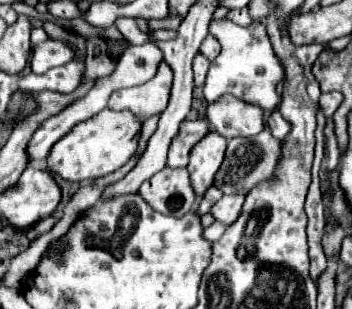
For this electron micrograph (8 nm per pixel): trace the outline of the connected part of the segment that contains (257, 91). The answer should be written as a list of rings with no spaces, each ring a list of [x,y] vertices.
[[[212,20],[210,34],[220,42],[222,50],[218,58],[210,64],[204,84],[204,98],[208,102],[216,102],[220,96],[232,94],[244,102],[252,102],[264,108],[266,112],[272,112],[280,104],[276,86],[284,78],[284,68],[272,50],[266,26],[262,22],[252,22],[250,26],[238,26],[230,20]]]

